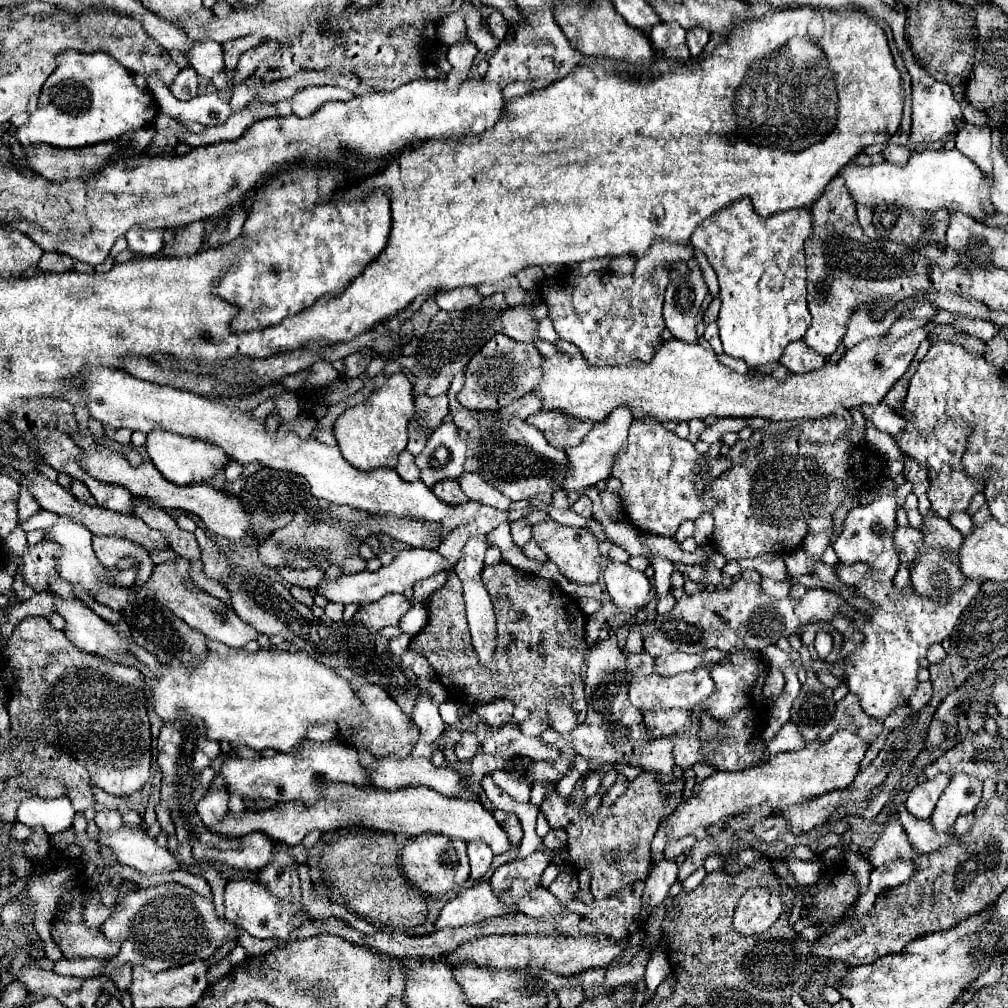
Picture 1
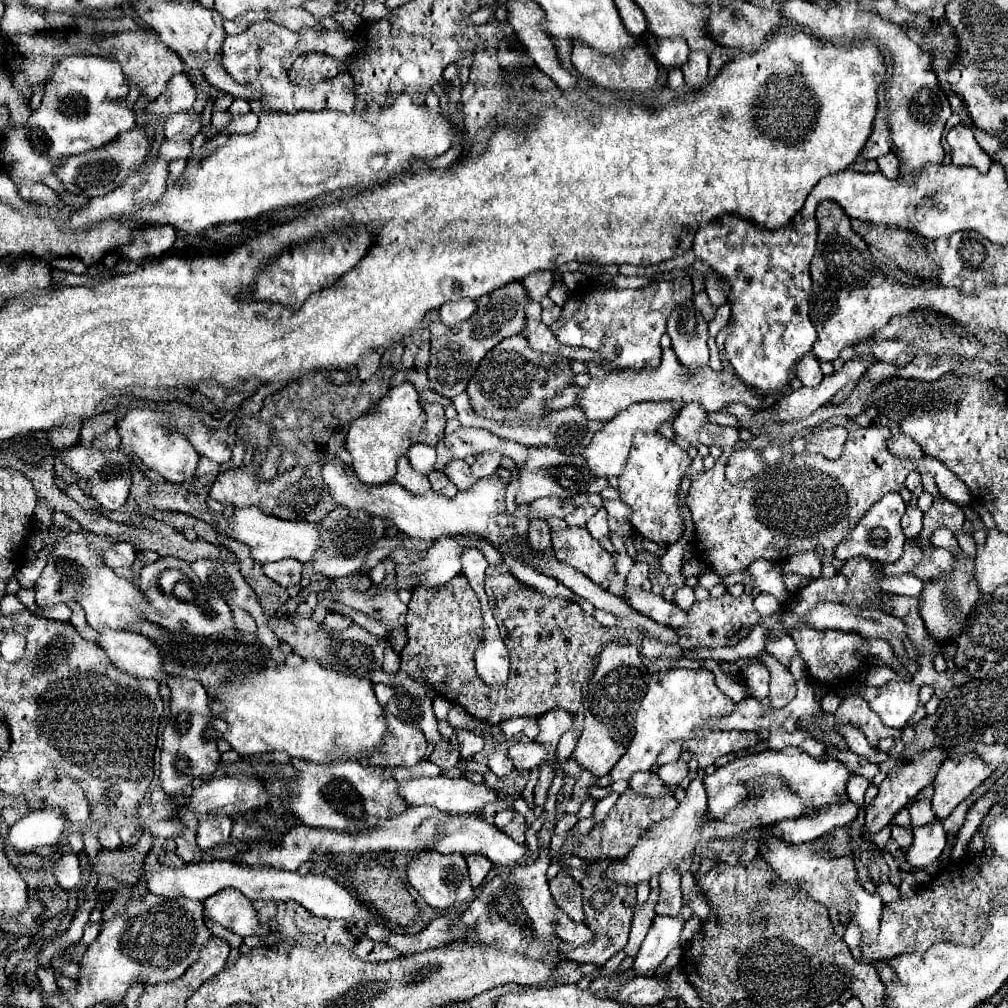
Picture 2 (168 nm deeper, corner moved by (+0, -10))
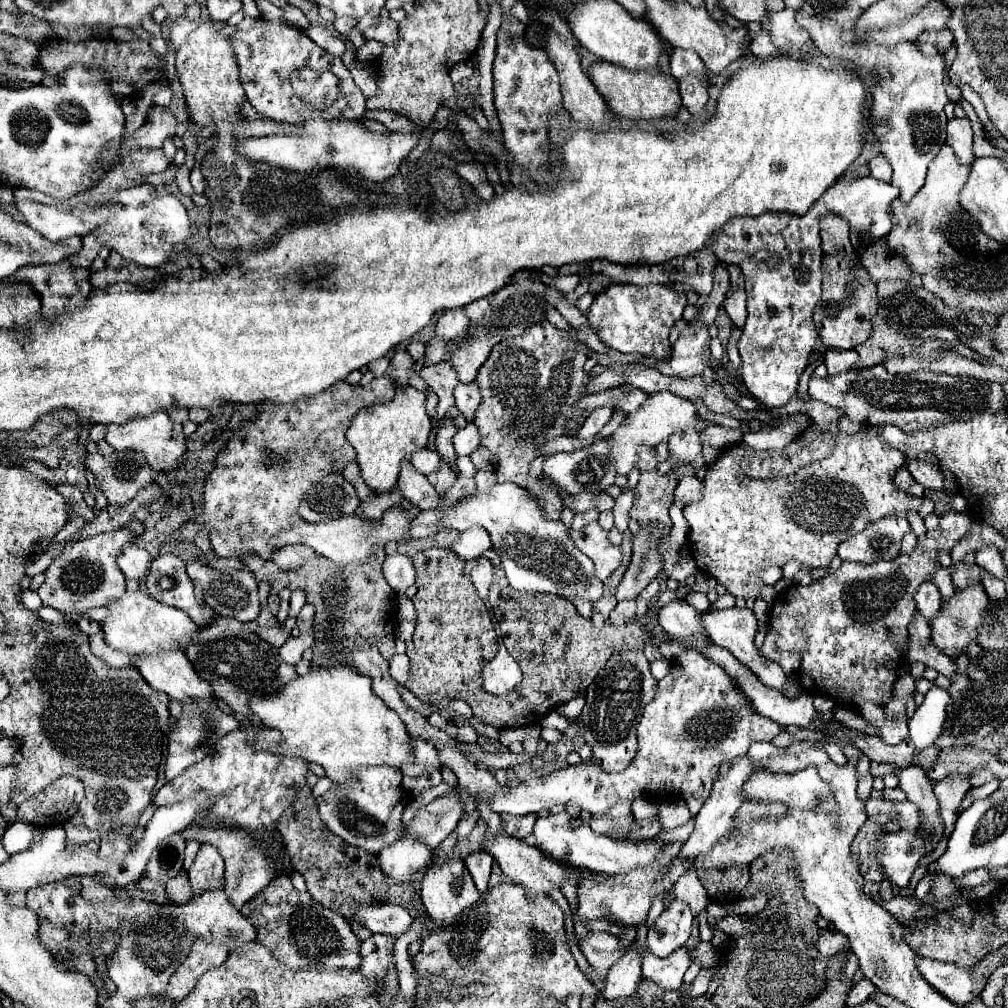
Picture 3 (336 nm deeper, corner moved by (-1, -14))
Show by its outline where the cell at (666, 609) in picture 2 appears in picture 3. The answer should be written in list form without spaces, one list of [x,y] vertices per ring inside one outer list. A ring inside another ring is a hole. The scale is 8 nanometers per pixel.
[[[687,602],[665,604],[659,610],[659,624],[669,636],[673,636],[677,640],[689,640],[695,634],[707,636],[705,628],[701,624],[701,614]]]

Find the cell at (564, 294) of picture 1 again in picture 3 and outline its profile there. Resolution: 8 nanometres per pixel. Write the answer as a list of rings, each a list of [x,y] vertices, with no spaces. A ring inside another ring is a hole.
[[[609,284],[607,292],[599,292],[587,312],[591,328],[599,332],[599,340],[619,352],[637,352],[653,358],[669,358],[671,344],[669,332],[681,318],[687,306],[685,294],[675,292],[663,284],[635,286],[635,284]]]

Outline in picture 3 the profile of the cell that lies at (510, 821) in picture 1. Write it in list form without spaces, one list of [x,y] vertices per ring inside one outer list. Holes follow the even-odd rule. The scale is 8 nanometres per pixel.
[[[501,814],[503,818],[503,828],[507,830],[509,836],[513,838],[525,838],[527,834],[531,834],[535,820],[539,818],[539,814],[523,814],[523,816],[513,816],[513,814]]]

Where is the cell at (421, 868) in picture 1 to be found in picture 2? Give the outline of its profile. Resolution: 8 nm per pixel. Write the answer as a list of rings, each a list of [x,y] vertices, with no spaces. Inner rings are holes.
[[[420,852],[408,864],[408,882],[410,886],[436,910],[448,910],[466,906],[472,898],[472,886],[468,880],[468,866],[460,854],[438,854],[438,852]]]

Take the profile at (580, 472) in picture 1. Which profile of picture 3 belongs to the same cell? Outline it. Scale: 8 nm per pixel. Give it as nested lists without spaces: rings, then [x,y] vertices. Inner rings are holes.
[[[669,392],[651,394],[647,398],[647,402],[637,412],[627,414],[627,420],[611,436],[613,438],[613,450],[609,452],[609,460],[617,468],[617,474],[627,476],[631,472],[633,464],[635,464],[635,458],[637,458],[637,452],[639,452],[641,446],[657,446],[663,440],[667,440],[673,432],[699,430],[699,428],[705,428],[705,426],[709,426],[709,422],[705,424],[705,420],[699,418],[697,408],[695,408],[693,402],[689,402],[685,398],[679,398],[675,394],[669,394]]]

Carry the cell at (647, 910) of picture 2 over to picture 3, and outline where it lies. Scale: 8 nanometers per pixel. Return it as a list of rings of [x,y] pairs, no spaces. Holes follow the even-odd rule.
[[[633,942],[629,946],[629,954],[625,954],[625,958],[617,962],[617,966],[611,966],[601,996],[611,1000],[629,998],[635,992],[639,980],[641,980],[641,946]]]

